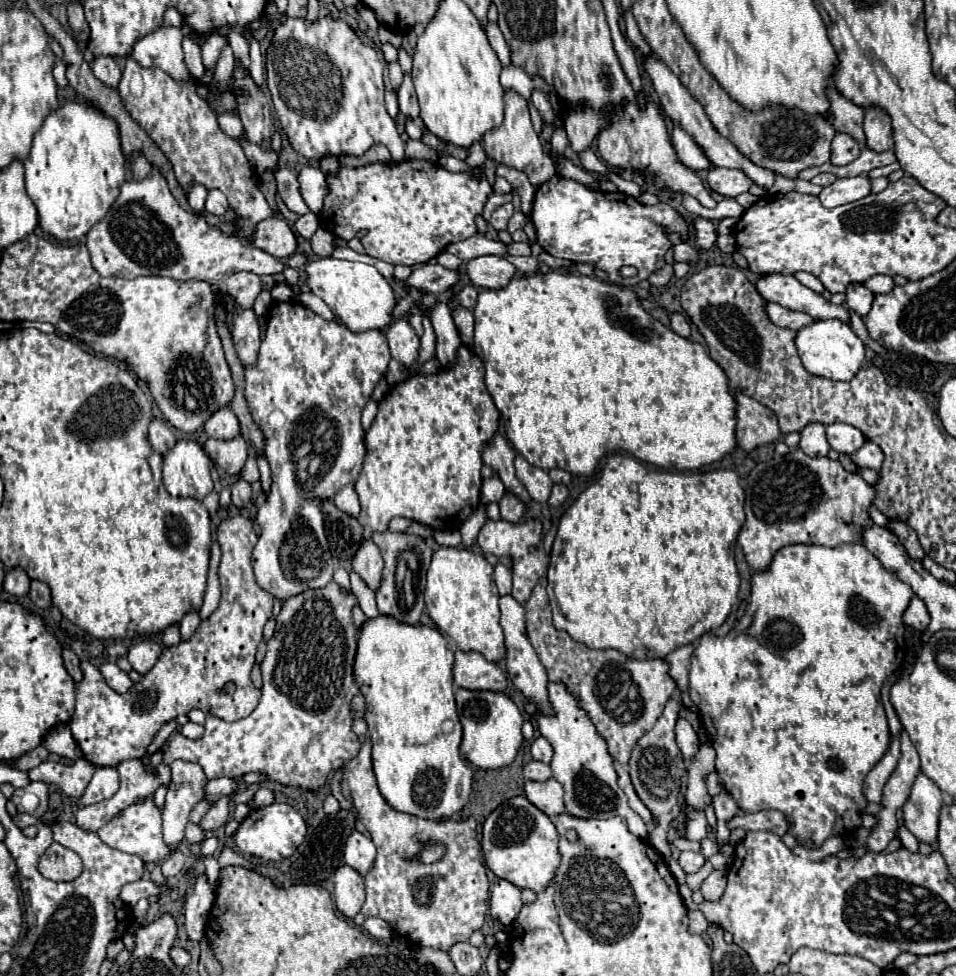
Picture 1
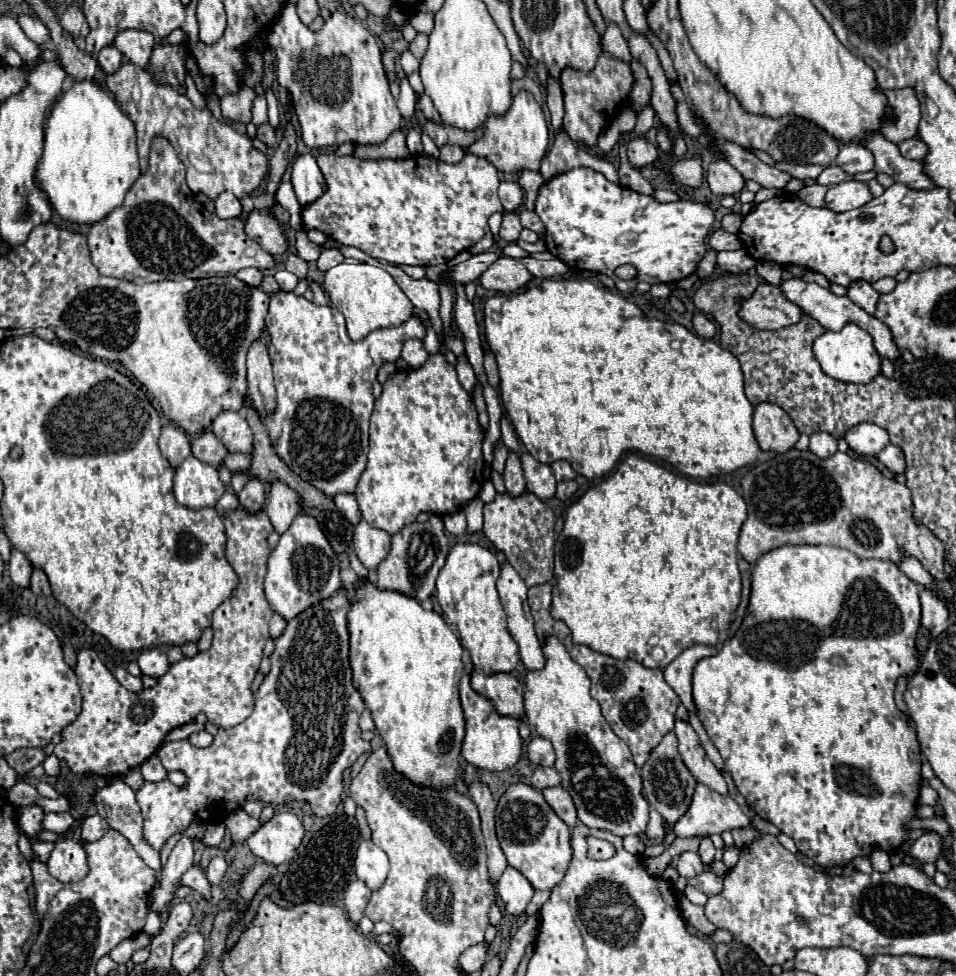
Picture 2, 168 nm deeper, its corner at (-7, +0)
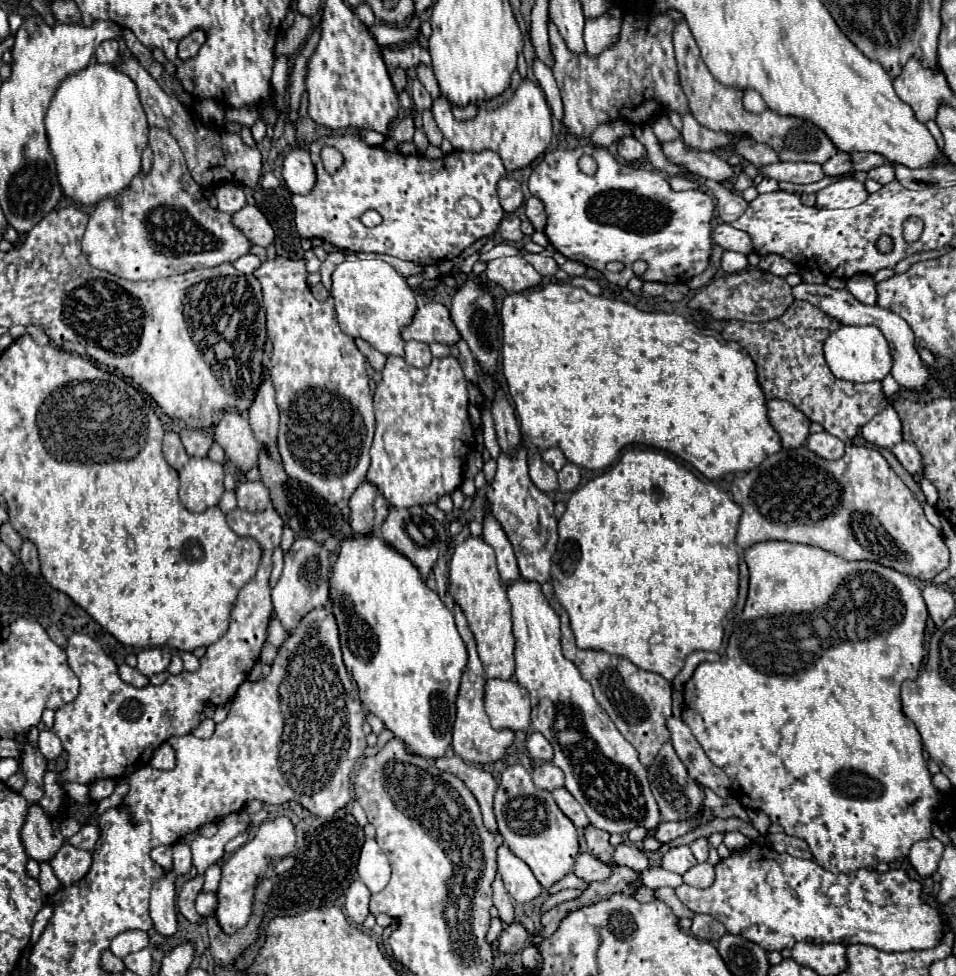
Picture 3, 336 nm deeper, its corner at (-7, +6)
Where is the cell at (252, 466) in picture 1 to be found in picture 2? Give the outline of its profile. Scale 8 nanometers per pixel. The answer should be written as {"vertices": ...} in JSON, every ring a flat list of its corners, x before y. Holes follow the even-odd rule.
{"vertices":[[230,453,222,467,226,467,230,473,240,473,240,471,248,471,250,467,250,457,248,455,242,455,242,453]]}

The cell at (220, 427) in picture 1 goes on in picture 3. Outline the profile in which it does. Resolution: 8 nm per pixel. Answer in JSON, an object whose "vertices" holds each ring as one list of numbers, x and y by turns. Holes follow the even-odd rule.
{"vertices":[[226,411,222,421,212,427,212,437,242,473,246,473,258,463,260,443,256,441,248,417,244,413]]}

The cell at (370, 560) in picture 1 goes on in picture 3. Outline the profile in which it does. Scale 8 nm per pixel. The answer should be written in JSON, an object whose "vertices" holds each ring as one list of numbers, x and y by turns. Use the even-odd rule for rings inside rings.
{"vertices":[[362,483,348,501,350,517,352,517,352,531,354,535,370,535,380,531,382,523,388,517,388,507,384,497,378,495,376,487,370,483]]}

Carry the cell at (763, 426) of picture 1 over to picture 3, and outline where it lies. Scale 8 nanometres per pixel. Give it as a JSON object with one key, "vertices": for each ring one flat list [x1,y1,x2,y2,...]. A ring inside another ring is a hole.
{"vertices":[[770,399,766,403,766,407,768,407,770,425,780,435,784,449,800,447,806,443,810,421,792,403,780,401,780,399]]}

